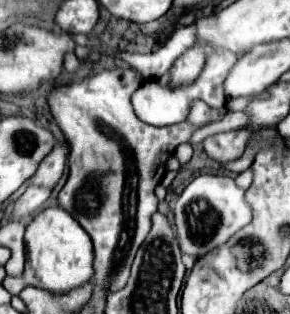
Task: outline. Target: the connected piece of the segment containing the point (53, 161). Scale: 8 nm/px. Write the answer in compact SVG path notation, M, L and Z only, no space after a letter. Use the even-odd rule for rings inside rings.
M57 142L57 146L49 152L49 156L39 164L39 170L31 178L31 184L53 188L59 182L59 178L63 176L67 156L69 156L69 144L67 142Z

